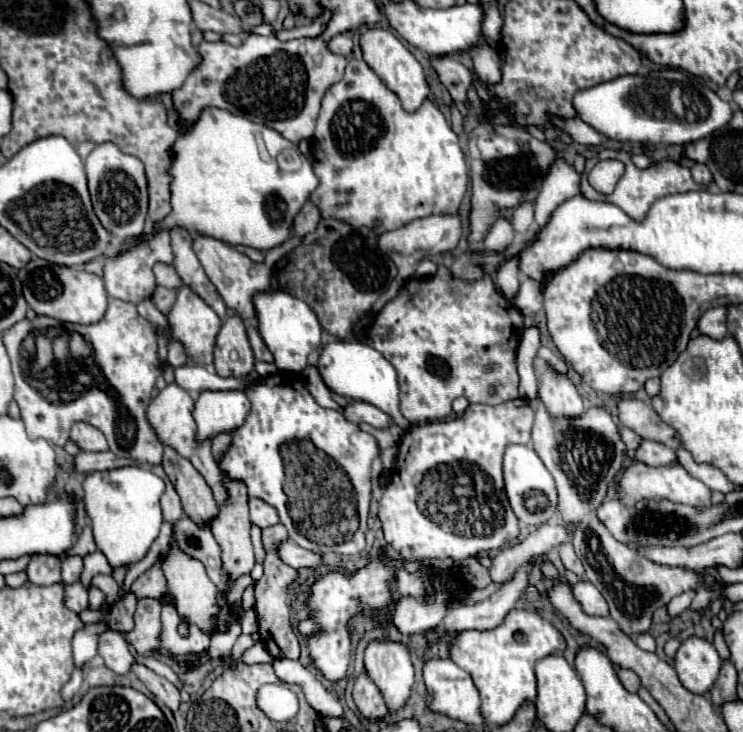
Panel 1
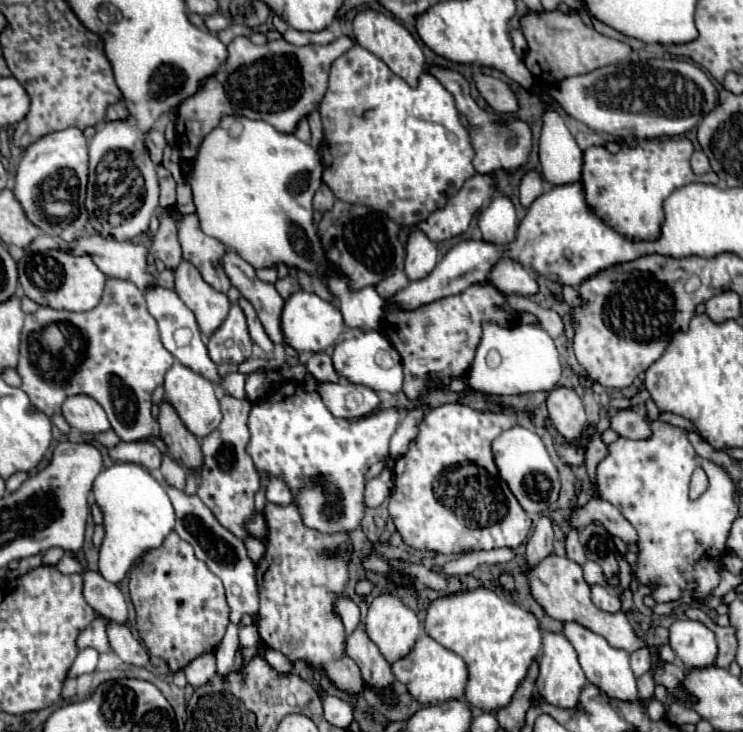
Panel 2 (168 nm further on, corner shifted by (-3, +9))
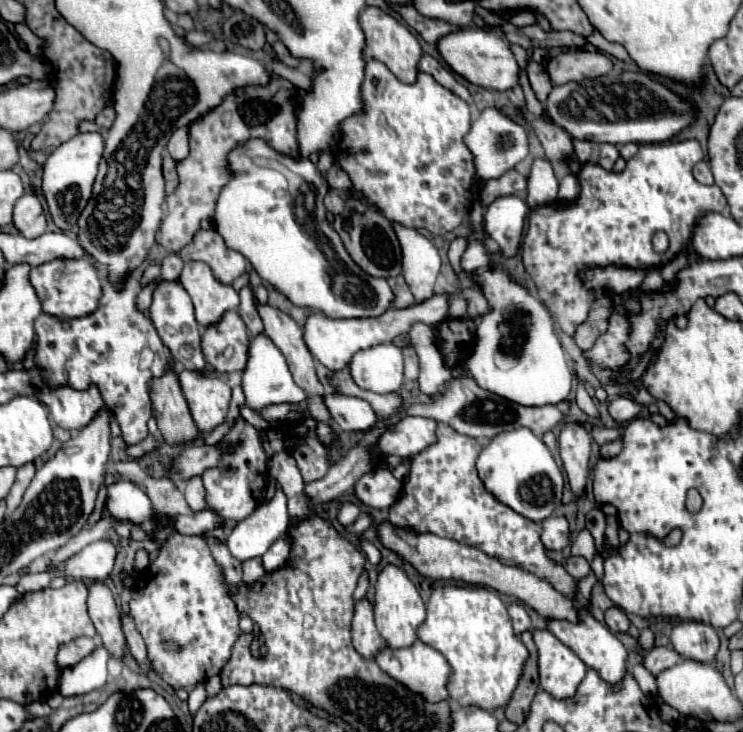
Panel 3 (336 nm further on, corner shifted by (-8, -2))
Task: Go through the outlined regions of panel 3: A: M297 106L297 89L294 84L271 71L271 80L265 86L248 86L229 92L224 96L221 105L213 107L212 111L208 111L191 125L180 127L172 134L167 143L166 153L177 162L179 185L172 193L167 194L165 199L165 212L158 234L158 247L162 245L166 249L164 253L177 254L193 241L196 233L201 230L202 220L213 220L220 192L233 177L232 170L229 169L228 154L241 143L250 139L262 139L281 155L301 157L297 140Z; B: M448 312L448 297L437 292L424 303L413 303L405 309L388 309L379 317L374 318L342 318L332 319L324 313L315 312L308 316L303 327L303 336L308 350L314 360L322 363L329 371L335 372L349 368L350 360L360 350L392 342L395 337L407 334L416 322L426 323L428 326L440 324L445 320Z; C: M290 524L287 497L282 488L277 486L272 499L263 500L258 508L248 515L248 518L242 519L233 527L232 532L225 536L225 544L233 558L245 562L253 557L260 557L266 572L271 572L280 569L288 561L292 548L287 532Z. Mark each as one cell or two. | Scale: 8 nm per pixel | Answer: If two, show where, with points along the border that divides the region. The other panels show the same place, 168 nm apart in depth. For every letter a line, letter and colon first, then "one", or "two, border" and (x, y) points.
A: two, border (189, 126), (189, 152), (177, 162)
B: one
C: two, border (287, 532), (284, 532), (261, 555), (262, 557)

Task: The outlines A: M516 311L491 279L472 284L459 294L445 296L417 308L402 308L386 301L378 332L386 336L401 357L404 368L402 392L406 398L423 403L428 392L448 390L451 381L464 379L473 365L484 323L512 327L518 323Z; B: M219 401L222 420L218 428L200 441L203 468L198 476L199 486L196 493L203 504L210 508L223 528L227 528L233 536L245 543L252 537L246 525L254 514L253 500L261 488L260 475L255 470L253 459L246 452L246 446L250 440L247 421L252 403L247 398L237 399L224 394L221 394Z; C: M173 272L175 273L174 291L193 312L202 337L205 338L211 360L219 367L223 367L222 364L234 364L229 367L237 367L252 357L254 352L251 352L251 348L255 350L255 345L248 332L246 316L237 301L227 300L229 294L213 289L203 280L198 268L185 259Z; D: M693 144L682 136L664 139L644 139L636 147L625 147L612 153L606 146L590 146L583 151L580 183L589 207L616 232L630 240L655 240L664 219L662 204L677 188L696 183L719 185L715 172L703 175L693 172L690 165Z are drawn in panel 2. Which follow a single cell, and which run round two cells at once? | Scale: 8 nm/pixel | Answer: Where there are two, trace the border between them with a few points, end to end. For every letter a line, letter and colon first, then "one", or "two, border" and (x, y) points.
A: one
B: one
C: two, border (232, 302), (226, 317), (205, 340)
D: one

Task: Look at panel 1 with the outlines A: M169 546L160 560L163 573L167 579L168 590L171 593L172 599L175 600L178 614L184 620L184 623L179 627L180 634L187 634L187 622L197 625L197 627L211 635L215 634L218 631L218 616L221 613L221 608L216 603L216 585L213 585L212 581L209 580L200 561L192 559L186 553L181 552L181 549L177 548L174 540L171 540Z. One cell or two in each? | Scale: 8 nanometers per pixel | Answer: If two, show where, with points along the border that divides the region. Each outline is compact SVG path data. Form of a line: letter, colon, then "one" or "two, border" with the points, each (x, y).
A: one

